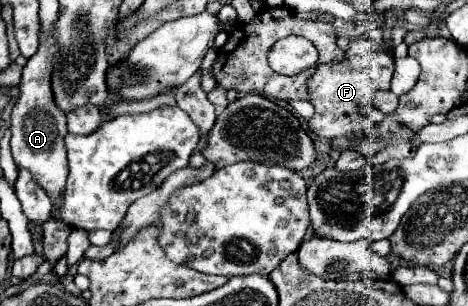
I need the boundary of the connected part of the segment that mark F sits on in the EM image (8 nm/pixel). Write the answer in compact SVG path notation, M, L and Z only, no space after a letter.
M360 36L356 40L350 40L344 56L346 58L342 58L340 62L320 64L316 74L308 78L308 100L314 106L314 116L308 118L308 126L320 138L334 140L338 136L350 136L354 132L372 132L376 124L362 114L362 108L374 102L378 90L390 90L395 70L394 59L384 52L378 52L378 44Z

